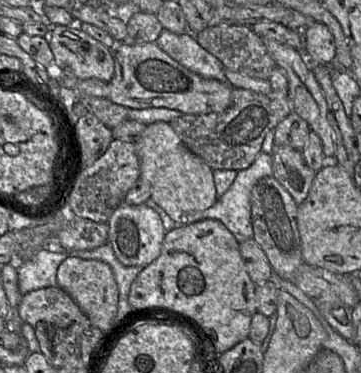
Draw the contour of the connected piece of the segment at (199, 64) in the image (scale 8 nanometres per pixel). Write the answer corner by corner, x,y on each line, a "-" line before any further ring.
162,29
157,45
179,64
204,77
226,82
225,66
196,41
190,32
175,34

